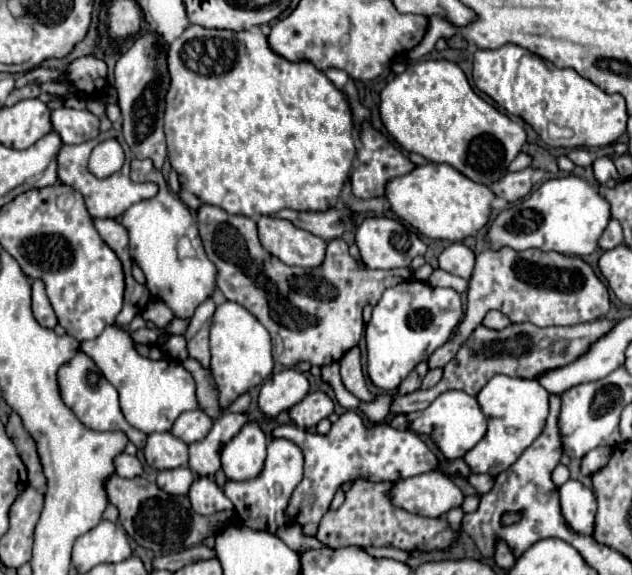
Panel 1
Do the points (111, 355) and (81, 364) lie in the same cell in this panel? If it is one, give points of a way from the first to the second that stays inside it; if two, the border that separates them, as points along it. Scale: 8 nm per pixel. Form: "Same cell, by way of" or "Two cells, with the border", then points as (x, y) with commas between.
Two cells, with the border (80, 351), (87, 354), (95, 362), (97, 368), (101, 369), (103, 376), (115, 386), (120, 400), (120, 409), (125, 420), (131, 426), (140, 430)

